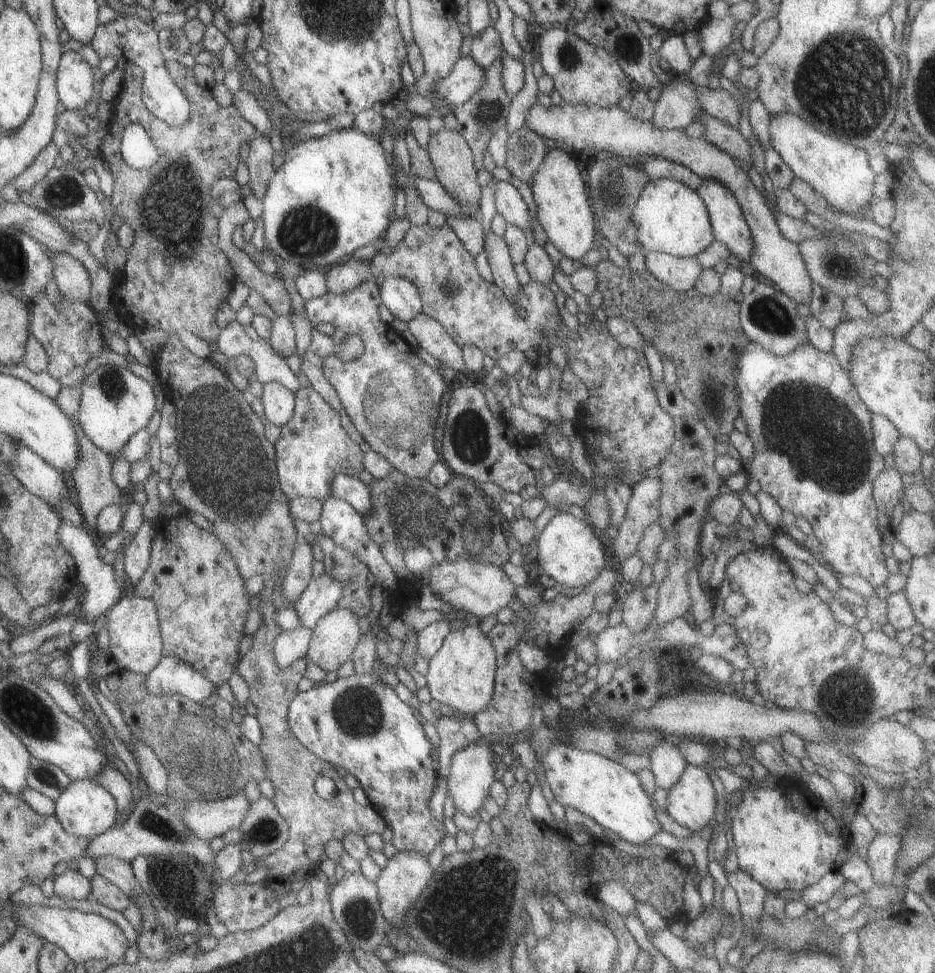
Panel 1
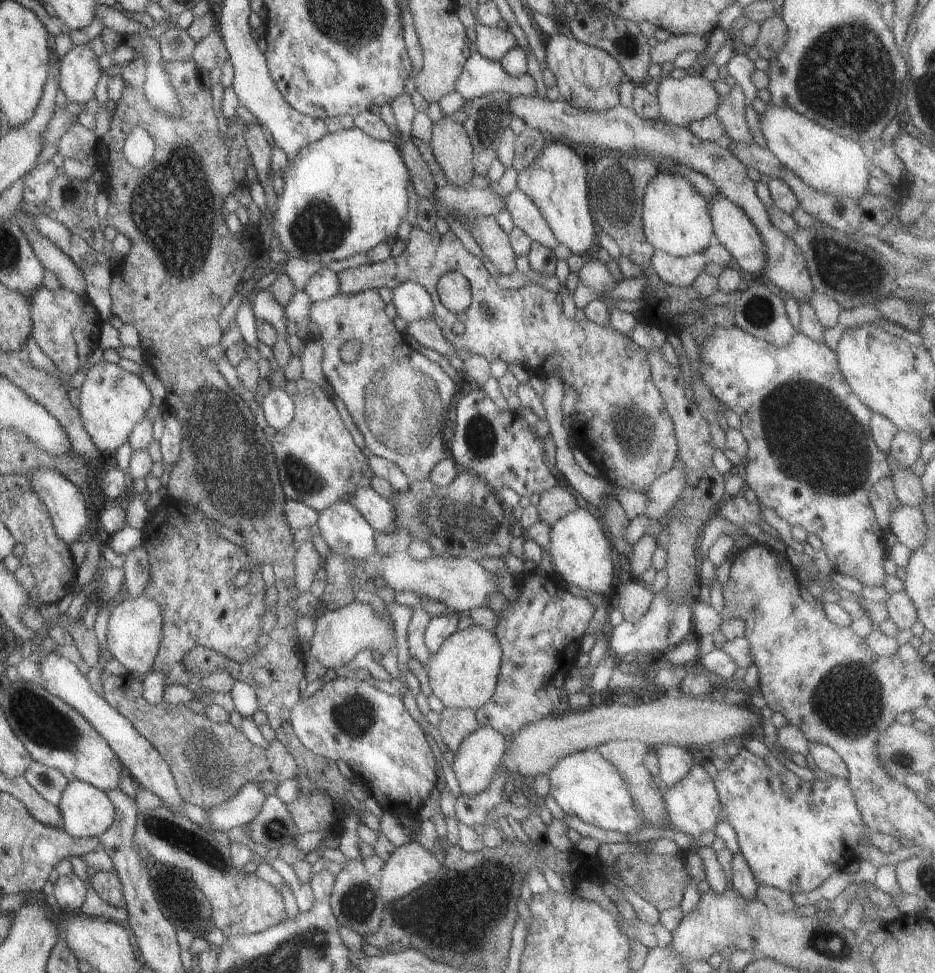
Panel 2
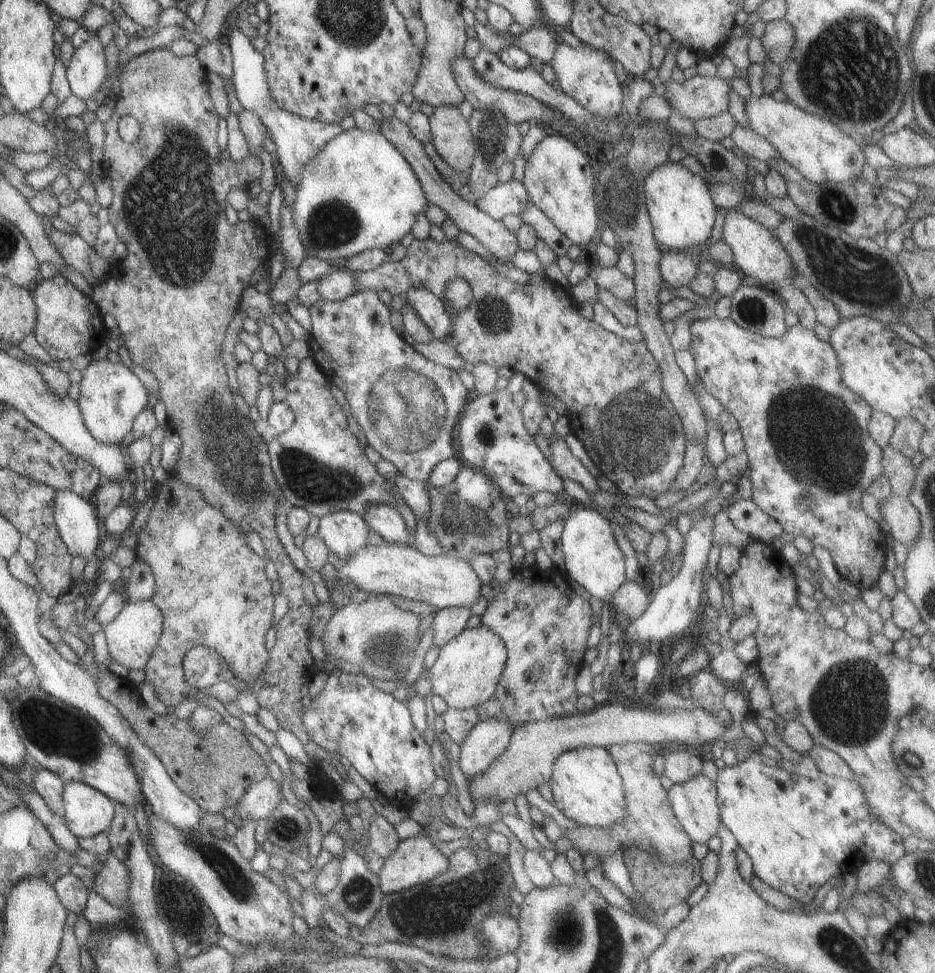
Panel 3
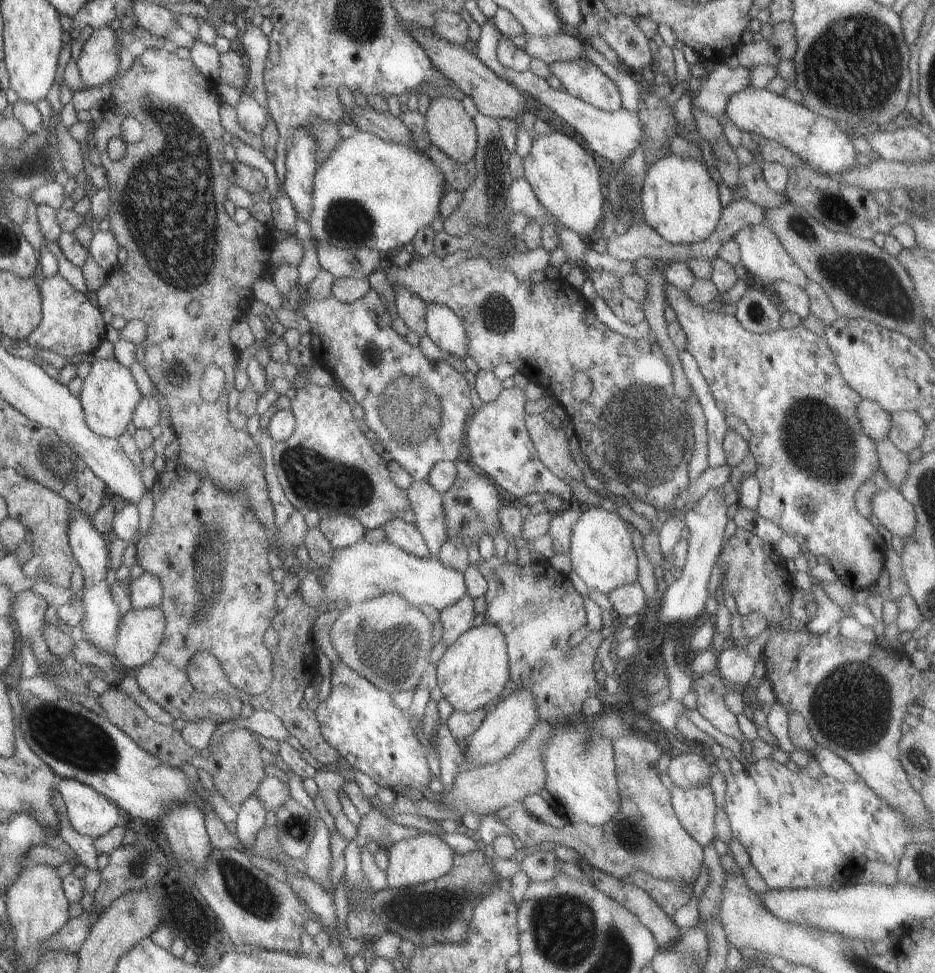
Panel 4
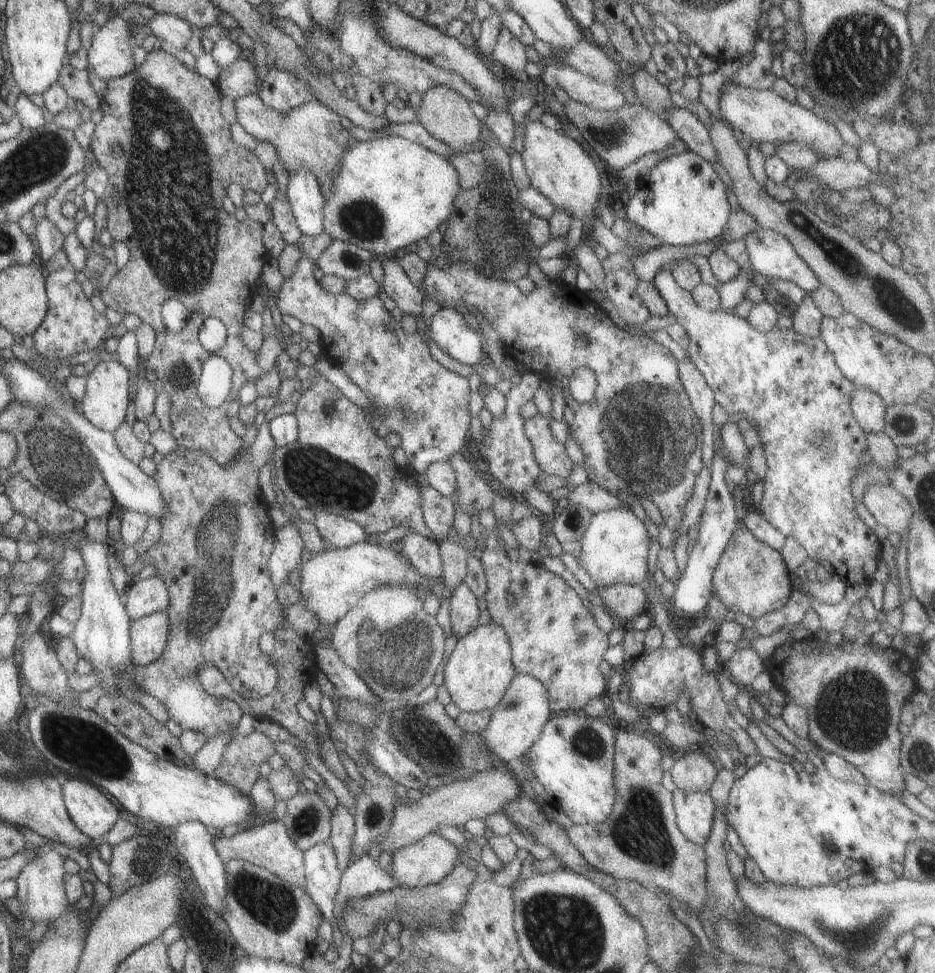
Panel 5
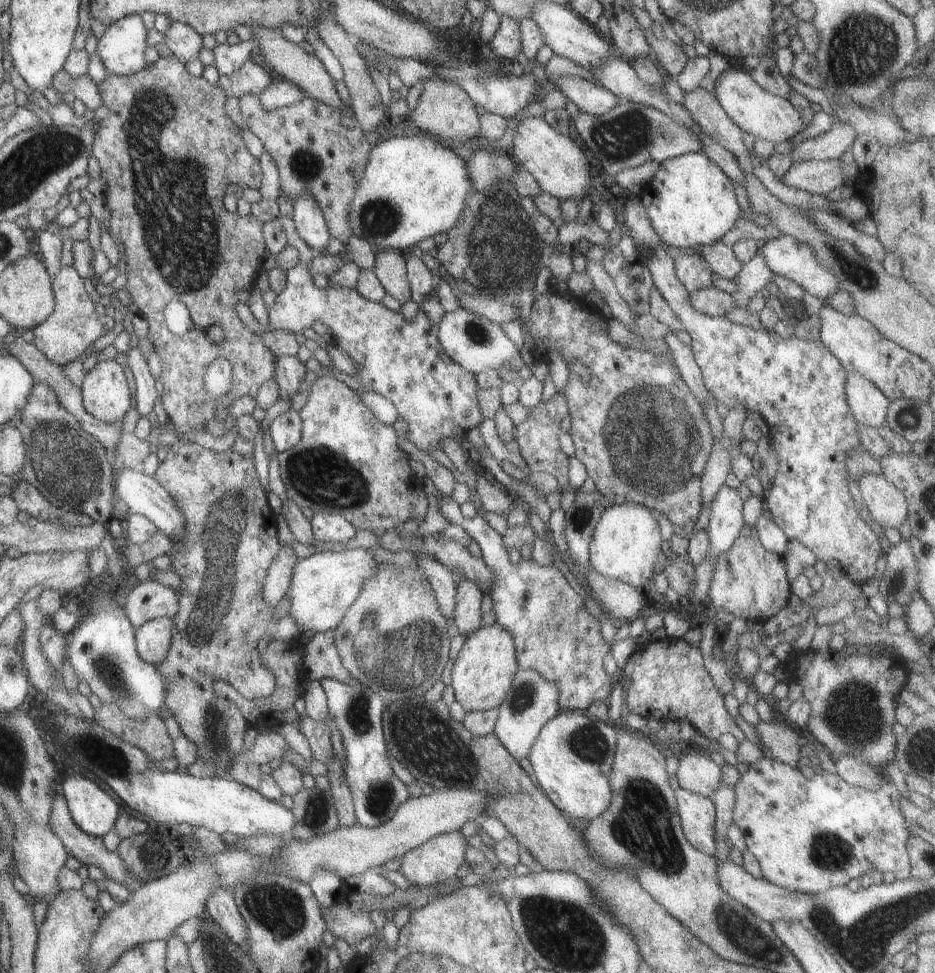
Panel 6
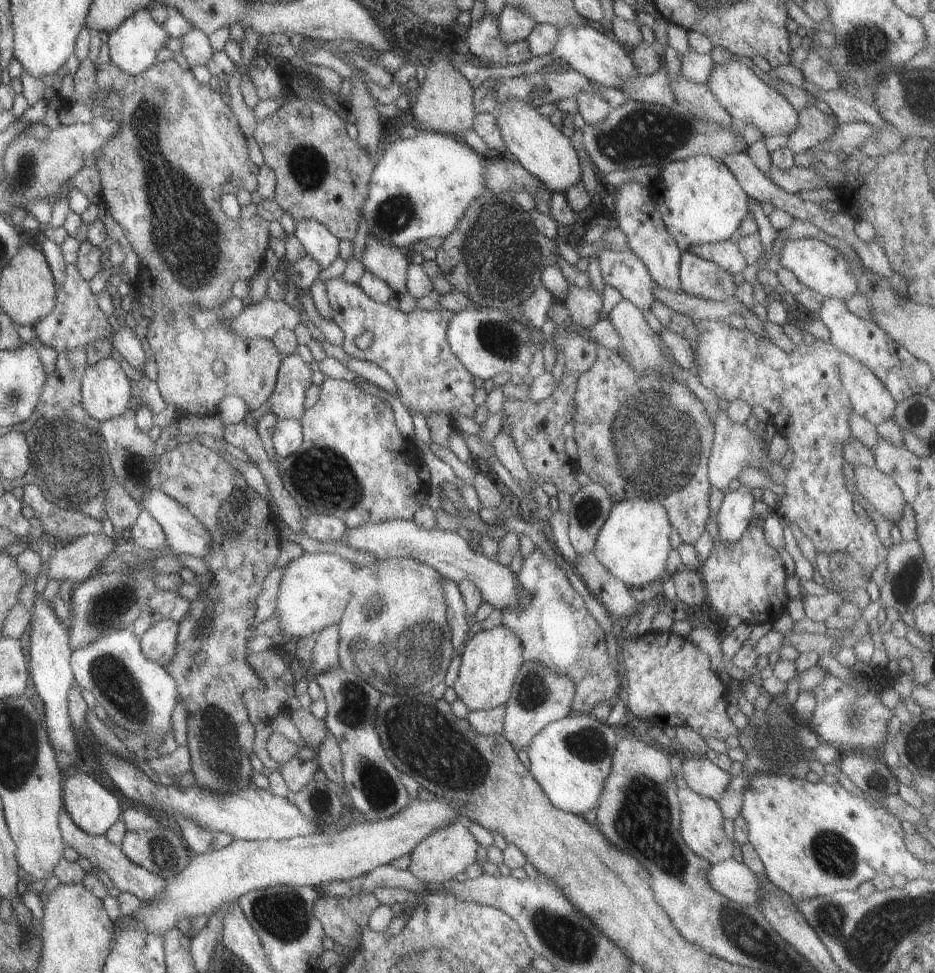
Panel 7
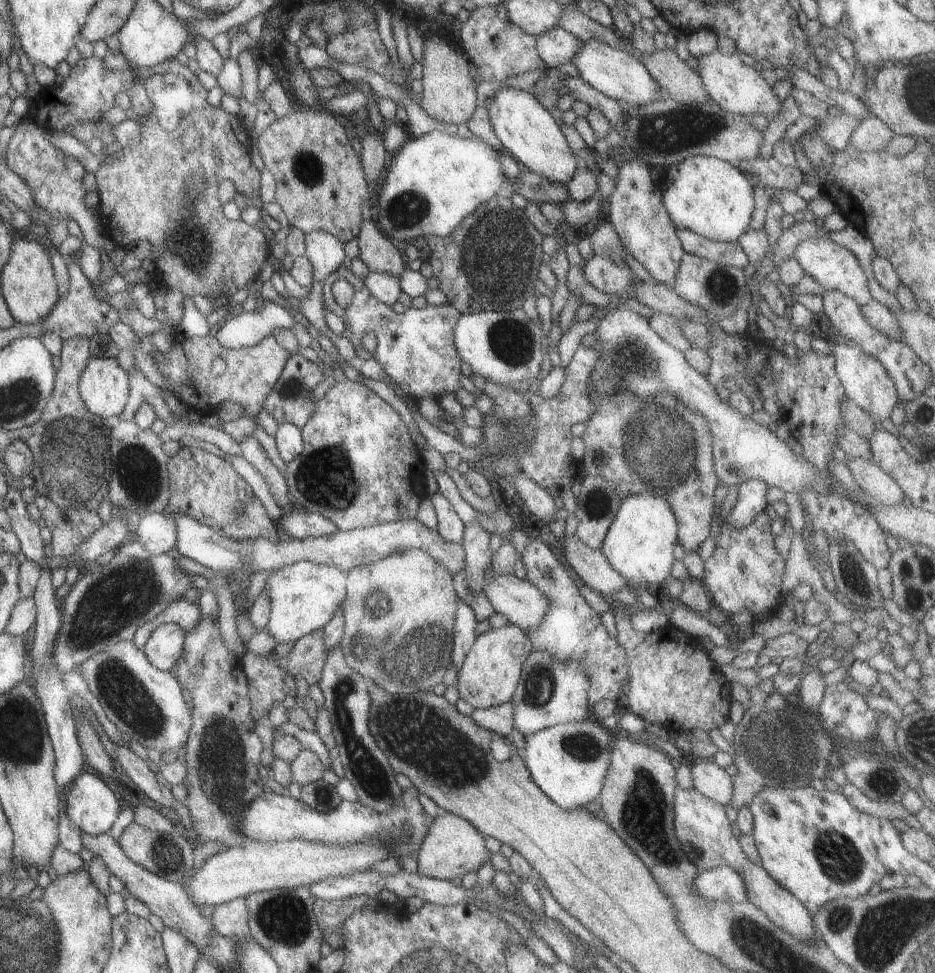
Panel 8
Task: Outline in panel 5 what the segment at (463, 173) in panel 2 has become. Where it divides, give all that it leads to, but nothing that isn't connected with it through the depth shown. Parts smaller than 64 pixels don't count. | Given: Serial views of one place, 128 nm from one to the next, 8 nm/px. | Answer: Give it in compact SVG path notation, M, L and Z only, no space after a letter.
M435 86L429 88L427 92L423 92L419 108L415 110L415 113L417 123L427 130L431 138L435 138L435 140L443 142L445 146L449 146L455 155L469 151L471 144L477 142L477 138L481 133L479 120L472 114L468 101L445 86Z

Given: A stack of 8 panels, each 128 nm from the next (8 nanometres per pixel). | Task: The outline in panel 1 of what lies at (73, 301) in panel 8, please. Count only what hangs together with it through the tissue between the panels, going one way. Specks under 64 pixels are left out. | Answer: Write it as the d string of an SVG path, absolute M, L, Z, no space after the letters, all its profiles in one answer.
M43 294L39 295L31 306L31 312L28 313L29 332L33 338L41 344L46 352L48 363L45 372L57 379L62 387L79 387L83 380L83 367L91 357L104 351L102 344L102 334L100 333L100 324L94 310L87 303L73 302L61 297L57 304L46 300Z

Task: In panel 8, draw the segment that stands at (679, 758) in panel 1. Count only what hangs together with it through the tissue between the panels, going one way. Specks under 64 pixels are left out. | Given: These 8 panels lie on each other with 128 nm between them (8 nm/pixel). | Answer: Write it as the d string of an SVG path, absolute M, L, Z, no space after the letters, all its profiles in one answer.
M709 760L697 764L686 764L686 771L691 777L693 787L703 797L726 806L732 796L732 778L723 769Z

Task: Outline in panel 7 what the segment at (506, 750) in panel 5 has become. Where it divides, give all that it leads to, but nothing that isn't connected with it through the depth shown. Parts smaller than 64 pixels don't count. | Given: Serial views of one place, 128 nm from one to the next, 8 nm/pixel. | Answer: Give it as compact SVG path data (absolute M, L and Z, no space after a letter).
M523 662L515 676L511 695L504 703L503 725L500 735L511 744L513 750L526 750L529 742L547 724L572 713L573 682L567 676L553 674L539 662Z

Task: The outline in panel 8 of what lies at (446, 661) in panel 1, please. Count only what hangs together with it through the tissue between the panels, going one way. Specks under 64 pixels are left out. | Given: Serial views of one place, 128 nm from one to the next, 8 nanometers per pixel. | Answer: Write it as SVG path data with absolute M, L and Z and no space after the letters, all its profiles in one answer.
M506 623L482 633L469 646L456 672L455 690L473 709L487 709L510 701L519 682L523 662L532 652L531 642L517 626Z

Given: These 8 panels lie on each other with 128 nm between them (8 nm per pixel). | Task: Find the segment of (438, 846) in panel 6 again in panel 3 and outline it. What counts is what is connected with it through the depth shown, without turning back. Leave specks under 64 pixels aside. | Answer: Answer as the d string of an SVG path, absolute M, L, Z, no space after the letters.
M412 836L399 840L393 852L386 856L383 866L378 870L378 885L382 894L396 893L406 888L427 882L448 869L445 857L430 841L429 837Z

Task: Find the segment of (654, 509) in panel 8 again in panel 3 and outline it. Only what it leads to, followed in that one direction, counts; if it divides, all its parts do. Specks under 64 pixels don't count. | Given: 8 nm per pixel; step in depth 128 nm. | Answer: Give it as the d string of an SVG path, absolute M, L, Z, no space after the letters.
M571 507L556 547L556 563L569 581L576 582L585 592L602 602L609 602L615 589L626 581L621 546L615 543L610 522L596 509Z

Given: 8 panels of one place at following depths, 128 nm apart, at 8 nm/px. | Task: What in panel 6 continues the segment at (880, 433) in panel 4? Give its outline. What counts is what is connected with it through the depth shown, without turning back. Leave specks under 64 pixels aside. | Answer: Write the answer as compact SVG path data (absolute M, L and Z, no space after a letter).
M849 372L844 390L849 413L858 425L878 428L885 422L890 401L869 380Z

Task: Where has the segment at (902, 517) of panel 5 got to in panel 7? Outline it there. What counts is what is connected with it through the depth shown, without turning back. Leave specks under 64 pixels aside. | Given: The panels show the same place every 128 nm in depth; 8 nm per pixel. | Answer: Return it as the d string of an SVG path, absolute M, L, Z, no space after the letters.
M855 466L852 482L856 492L888 523L892 525L899 520L905 502L889 476L874 467Z

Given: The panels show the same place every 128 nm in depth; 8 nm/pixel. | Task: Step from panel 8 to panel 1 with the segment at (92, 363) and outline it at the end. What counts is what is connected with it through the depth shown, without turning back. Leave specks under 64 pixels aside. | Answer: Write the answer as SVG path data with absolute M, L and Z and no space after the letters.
M100 365L80 382L80 402L74 417L81 430L98 449L105 454L120 452L127 439L146 426L155 412L155 397L150 382L135 376L123 366Z

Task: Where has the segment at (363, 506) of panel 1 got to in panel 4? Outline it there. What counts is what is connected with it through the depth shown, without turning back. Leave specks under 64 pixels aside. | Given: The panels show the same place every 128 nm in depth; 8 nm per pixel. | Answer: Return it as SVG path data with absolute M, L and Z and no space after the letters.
M391 518L385 524L381 524L381 530L385 534L385 541L397 546L403 552L419 558L429 557L421 534L413 524L403 522L399 518Z

